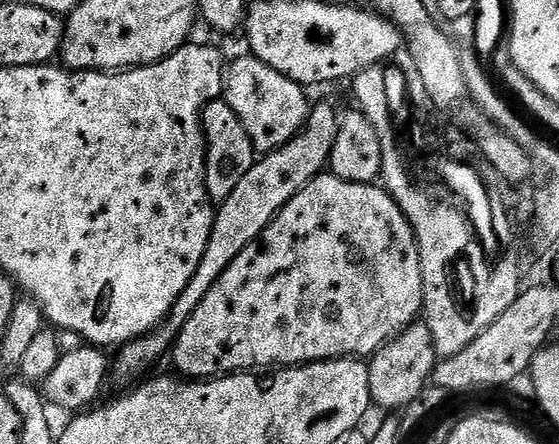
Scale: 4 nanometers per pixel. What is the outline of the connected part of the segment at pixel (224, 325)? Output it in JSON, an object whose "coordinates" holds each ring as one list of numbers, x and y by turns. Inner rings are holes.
{"coordinates":[[331,172,317,176,313,182,306,184,290,204,286,204,276,214,275,218,260,237,252,242,243,252,218,276,218,284,206,292,202,304,194,308,194,316,186,320,182,332,176,337,170,351,170,359,176,365,175,373,188,380,207,380,217,376,227,376,237,372,252,372,255,366,264,368,287,368,289,366,303,366,305,362,327,362,329,358,358,358,371,359,376,351,396,337,405,326,412,325,421,317,424,309,422,300,422,264,416,243,416,233,408,223,408,217,401,212,383,185,371,182,347,182]]}

